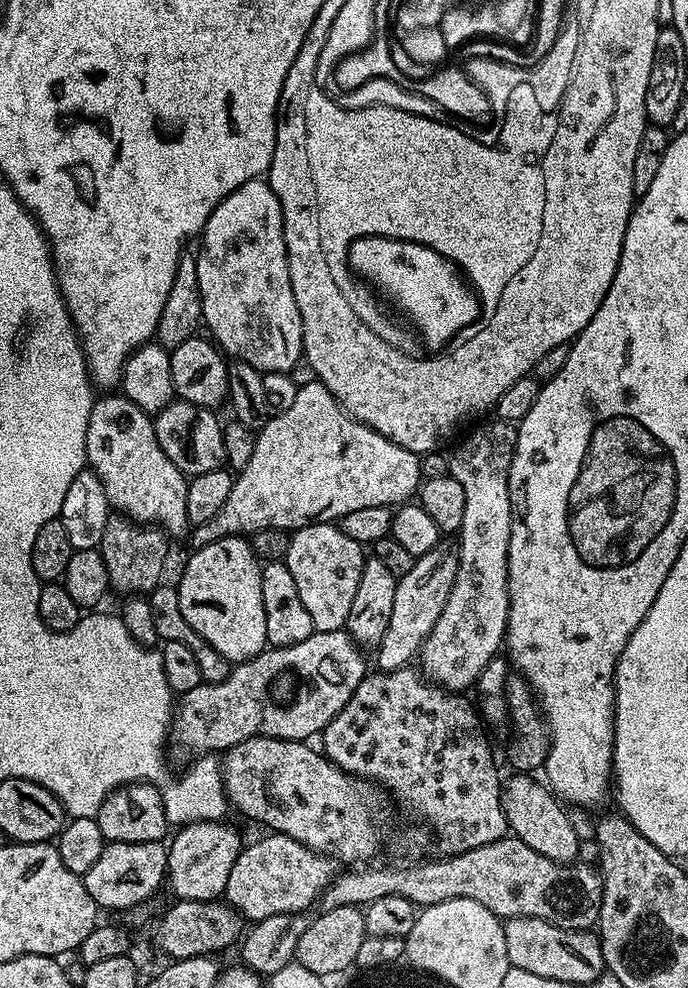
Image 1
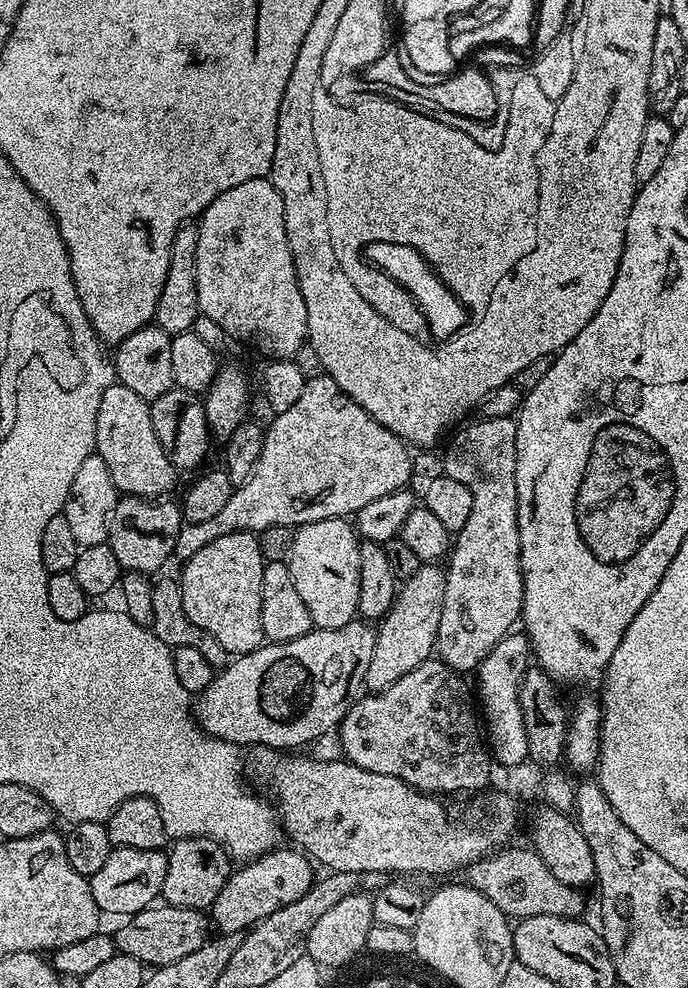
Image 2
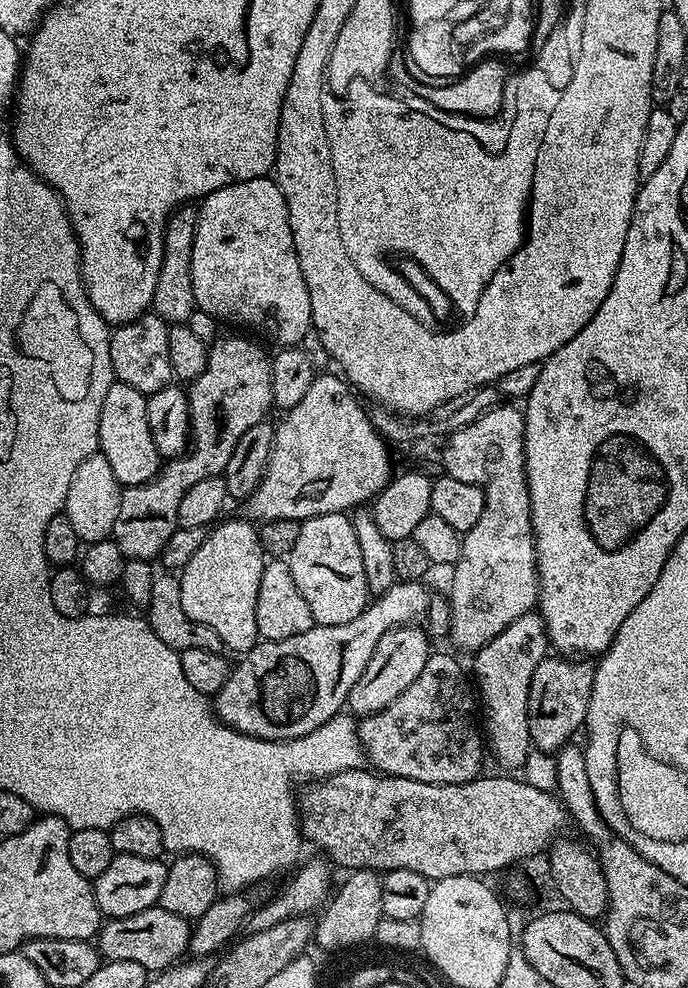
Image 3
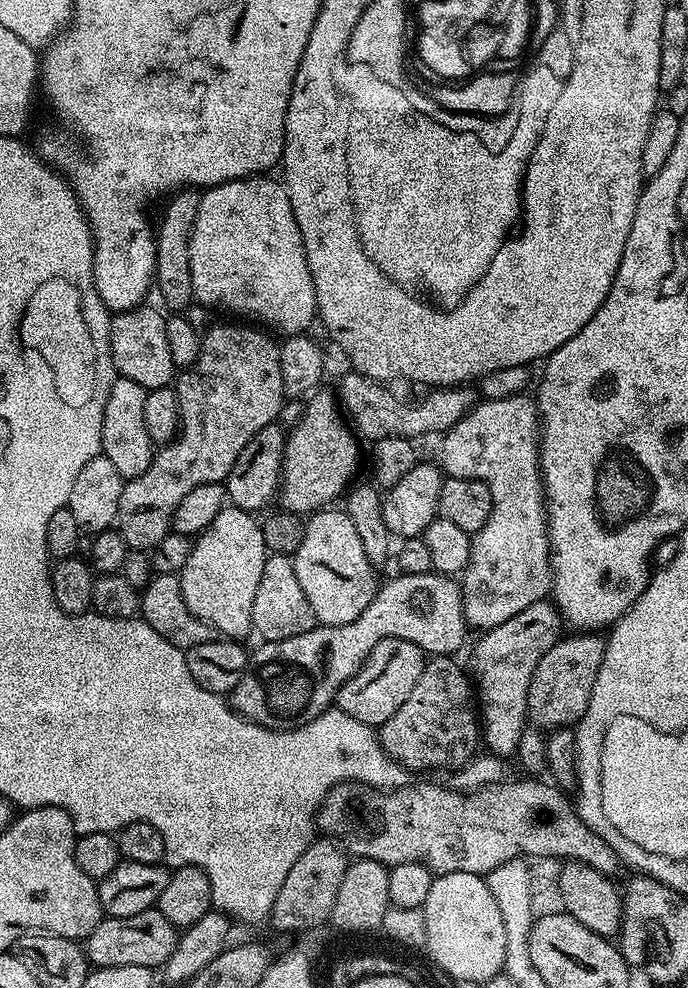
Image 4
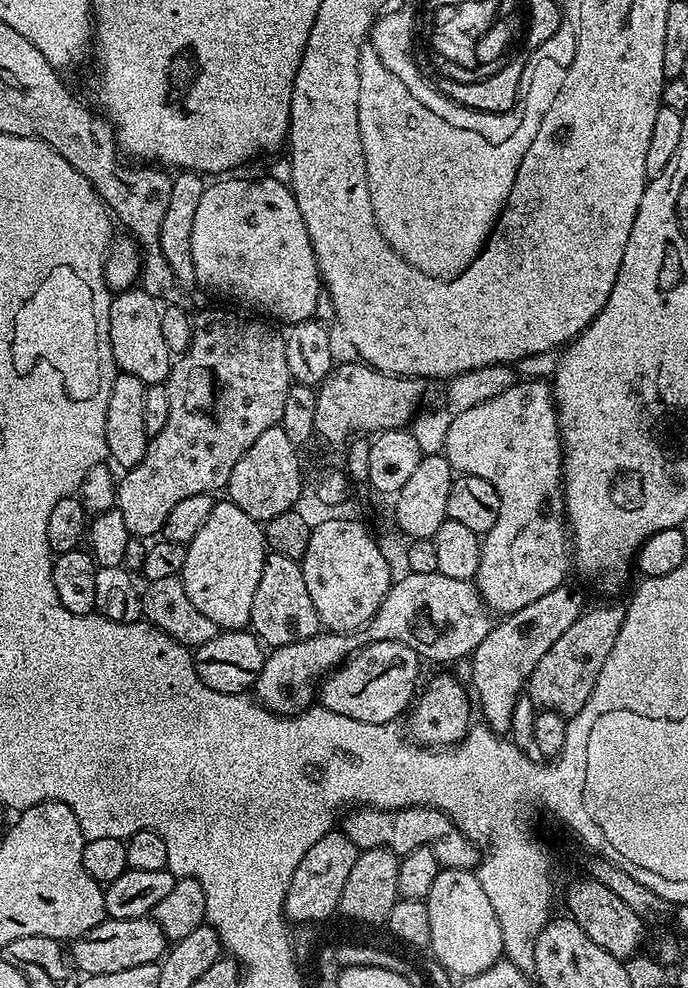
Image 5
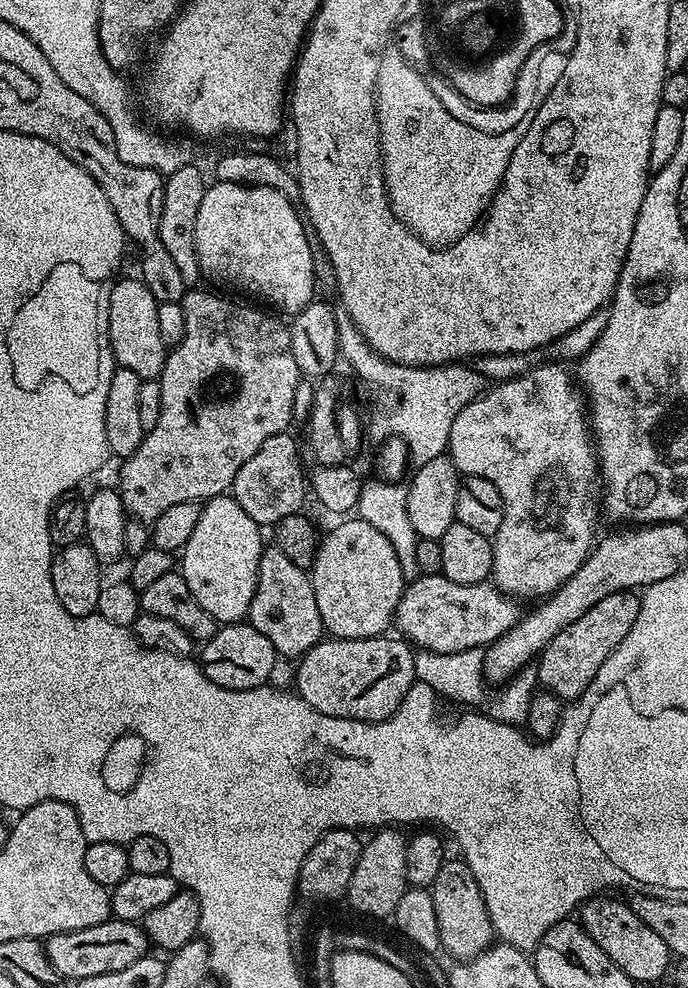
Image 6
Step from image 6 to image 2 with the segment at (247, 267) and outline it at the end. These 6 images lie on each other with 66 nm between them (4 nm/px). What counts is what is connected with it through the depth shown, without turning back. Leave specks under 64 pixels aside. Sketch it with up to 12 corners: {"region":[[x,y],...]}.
{"region":[[271,179],[198,220],[203,319],[264,358],[305,347]]}

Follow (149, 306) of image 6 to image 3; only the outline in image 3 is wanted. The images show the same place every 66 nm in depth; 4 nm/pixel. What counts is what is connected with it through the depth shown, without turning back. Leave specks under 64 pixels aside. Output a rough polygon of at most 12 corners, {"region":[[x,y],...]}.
{"region":[[145,314],[113,327],[113,377],[145,394],[169,387],[169,327]]}

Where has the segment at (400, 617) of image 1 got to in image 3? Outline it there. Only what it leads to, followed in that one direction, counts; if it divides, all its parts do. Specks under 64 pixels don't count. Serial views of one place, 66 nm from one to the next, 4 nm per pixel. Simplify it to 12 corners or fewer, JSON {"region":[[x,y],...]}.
{"region":[[420,626],[378,638],[347,707],[386,710],[430,655]]}

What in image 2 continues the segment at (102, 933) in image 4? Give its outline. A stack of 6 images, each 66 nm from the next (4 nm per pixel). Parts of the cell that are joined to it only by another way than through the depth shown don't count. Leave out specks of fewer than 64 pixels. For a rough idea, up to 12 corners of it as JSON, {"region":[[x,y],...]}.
{"region":[[161,903],[114,932],[117,953],[153,969],[210,939],[209,913]]}

